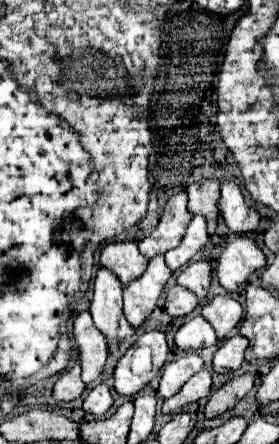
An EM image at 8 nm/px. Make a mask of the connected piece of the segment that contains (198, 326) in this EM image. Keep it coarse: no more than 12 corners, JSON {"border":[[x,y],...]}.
{"border":[[197,314],[177,330],[175,344],[193,352],[217,344],[213,326]]}

